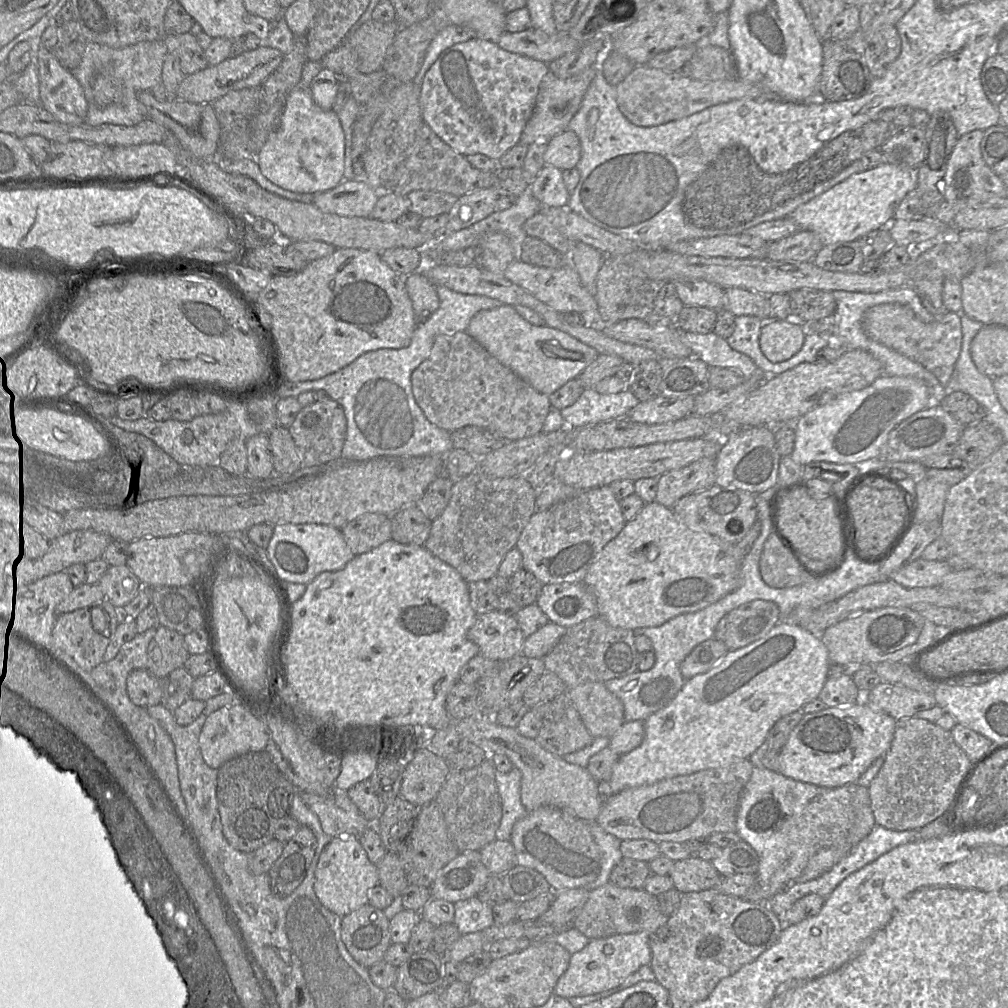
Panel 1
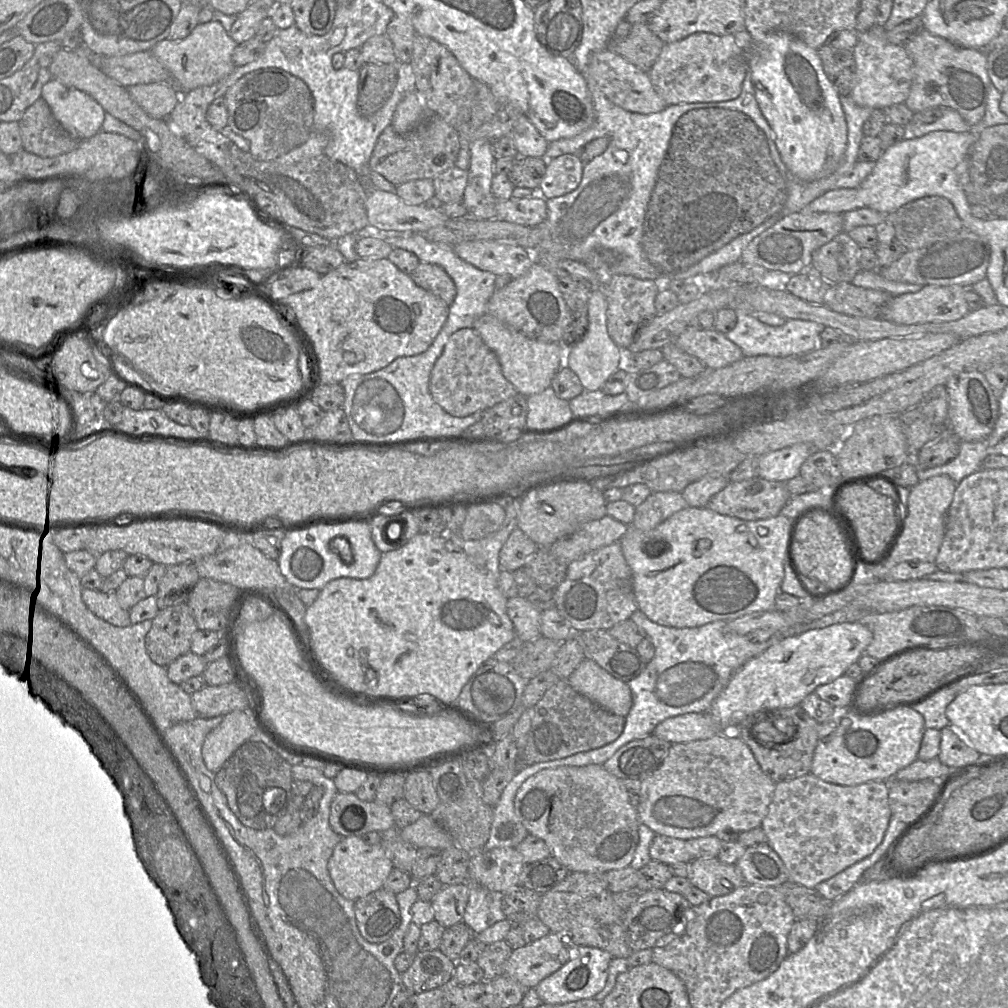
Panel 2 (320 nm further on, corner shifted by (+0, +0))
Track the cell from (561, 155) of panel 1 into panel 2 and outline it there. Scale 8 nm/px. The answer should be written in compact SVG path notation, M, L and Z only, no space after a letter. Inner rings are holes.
M521 115L515 123L510 136L513 139L517 156L539 157L545 156L548 141L538 132L525 115Z

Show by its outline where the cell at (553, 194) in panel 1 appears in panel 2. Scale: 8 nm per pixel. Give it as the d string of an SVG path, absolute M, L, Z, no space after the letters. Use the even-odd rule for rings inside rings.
M564 154L547 161L544 177L537 189L545 199L562 196L579 185L585 162L579 154Z

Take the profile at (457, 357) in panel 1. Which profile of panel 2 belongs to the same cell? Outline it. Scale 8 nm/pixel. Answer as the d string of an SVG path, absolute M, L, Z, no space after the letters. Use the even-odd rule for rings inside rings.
M472 328L460 329L450 336L431 371L429 391L433 400L453 417L484 411L518 393L504 377L495 353Z

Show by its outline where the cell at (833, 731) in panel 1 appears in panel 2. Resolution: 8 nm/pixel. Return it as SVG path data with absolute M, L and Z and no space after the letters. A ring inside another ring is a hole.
M834 707L831 719L820 724L820 739L810 772L825 782L843 786L895 777L898 770L918 758L926 729L924 717L913 708L899 708L876 717L862 718L846 707Z

